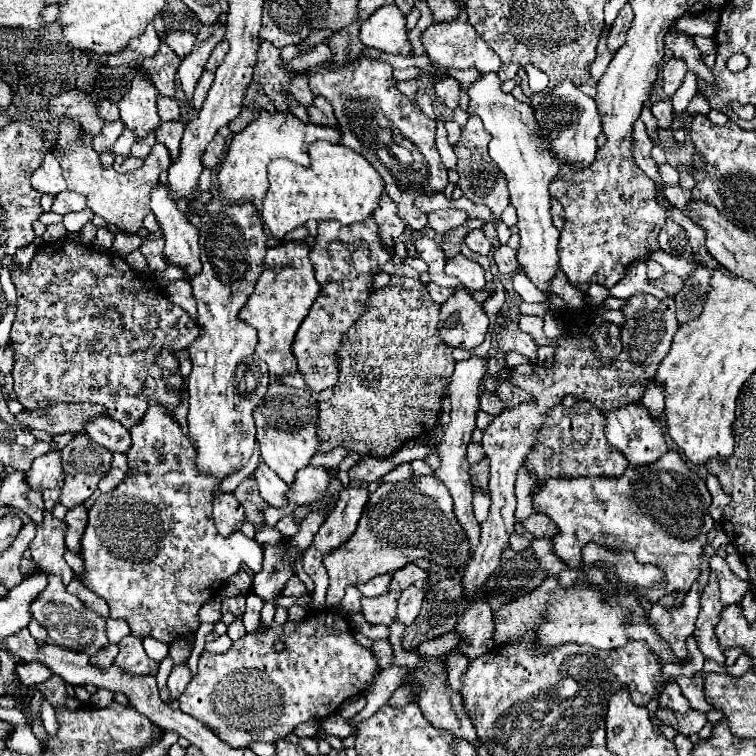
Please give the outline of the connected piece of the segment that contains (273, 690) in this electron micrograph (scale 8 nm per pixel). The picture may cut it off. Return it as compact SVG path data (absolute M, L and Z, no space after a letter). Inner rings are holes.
M330 612L310 614L306 620L298 624L264 624L256 628L256 632L244 634L240 640L232 642L232 648L222 654L204 652L198 660L198 674L192 678L184 694L180 696L180 710L204 722L220 740L230 746L248 746L252 742L270 742L288 736L294 728L310 718L326 718L334 714L342 702L362 694L378 672L378 664L374 654L360 646L352 634L350 624L334 616ZM274 640L284 642L284 650L276 652L272 648Z

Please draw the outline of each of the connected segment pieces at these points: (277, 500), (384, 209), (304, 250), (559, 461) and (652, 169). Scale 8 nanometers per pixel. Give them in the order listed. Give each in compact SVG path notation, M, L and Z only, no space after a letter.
M258 462L258 468L254 470L252 476L254 476L256 482L258 482L258 492L260 492L260 496L262 496L270 506L282 508L282 506L288 504L286 498L284 498L284 494L288 492L288 484L282 482L282 480L276 476L276 472L272 472L264 462Z
M383 192L378 210L374 214L376 224L378 224L378 234L380 235L380 244L388 250L394 248L397 244L397 238L403 233L405 224L400 220L397 214L397 206L390 197Z
M284 242L270 248L264 260L264 272L260 274L246 306L240 310L240 320L252 324L258 330L260 340L256 346L256 354L268 364L268 370L274 376L296 372L296 358L292 358L294 334L320 294L320 284L314 278L308 252L310 248L306 246L306 242Z
M578 400L572 408L564 408L562 404L558 404L548 410L544 416L544 424L538 430L538 438L532 446L532 452L524 460L528 472L534 474L534 478L538 480L532 488L532 494L536 494L538 486L552 476L622 476L626 470L624 456L608 444L604 425L605 419L600 410L596 410L586 400Z
M640 118L634 122L630 138L632 138L632 156L634 156L634 162L646 172L648 178L652 178L654 182L662 182L662 178L658 174L658 166L650 158L650 150L652 150L654 144L652 144L652 140L650 140L650 136L646 132L646 126L644 126L644 122Z

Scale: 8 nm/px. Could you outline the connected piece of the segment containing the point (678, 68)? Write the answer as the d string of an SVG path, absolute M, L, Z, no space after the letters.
M670 58L662 68L662 90L672 96L680 86L686 74L686 62L682 58Z

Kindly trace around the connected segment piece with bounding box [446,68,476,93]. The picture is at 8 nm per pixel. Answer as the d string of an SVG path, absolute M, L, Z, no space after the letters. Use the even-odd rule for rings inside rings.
M469 68L467 70L448 69L446 73L461 84L462 91L465 93L467 93L468 86L473 82L472 78L476 78L476 71L474 72L474 75L472 75L472 68Z

